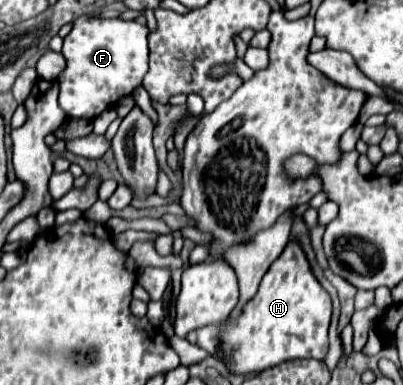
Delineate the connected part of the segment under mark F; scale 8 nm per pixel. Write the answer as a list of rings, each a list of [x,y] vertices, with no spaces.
[[[81,16],[73,22],[71,32],[63,40],[65,70],[57,76],[59,106],[71,118],[93,120],[103,110],[117,104],[119,98],[129,96],[147,74],[149,30],[145,24],[121,18]]]

